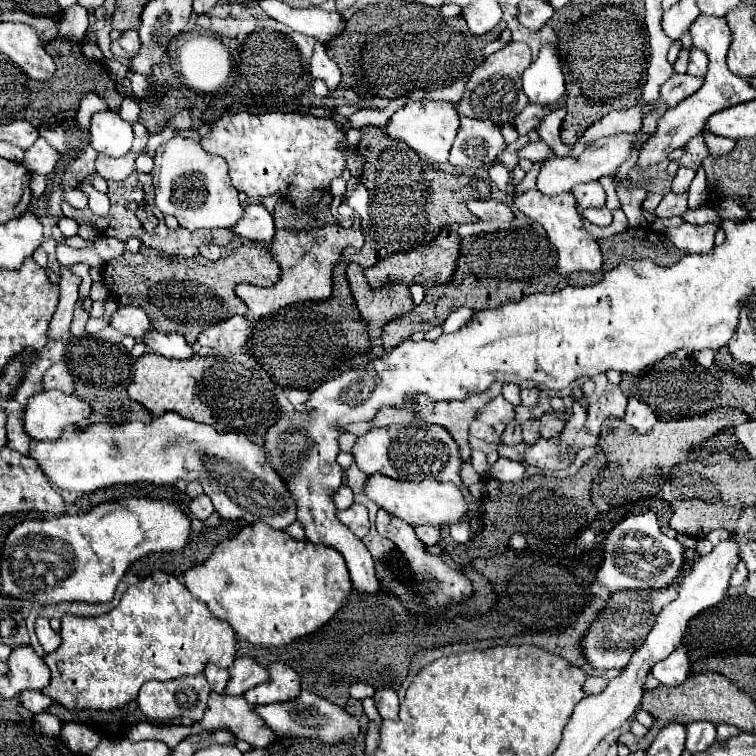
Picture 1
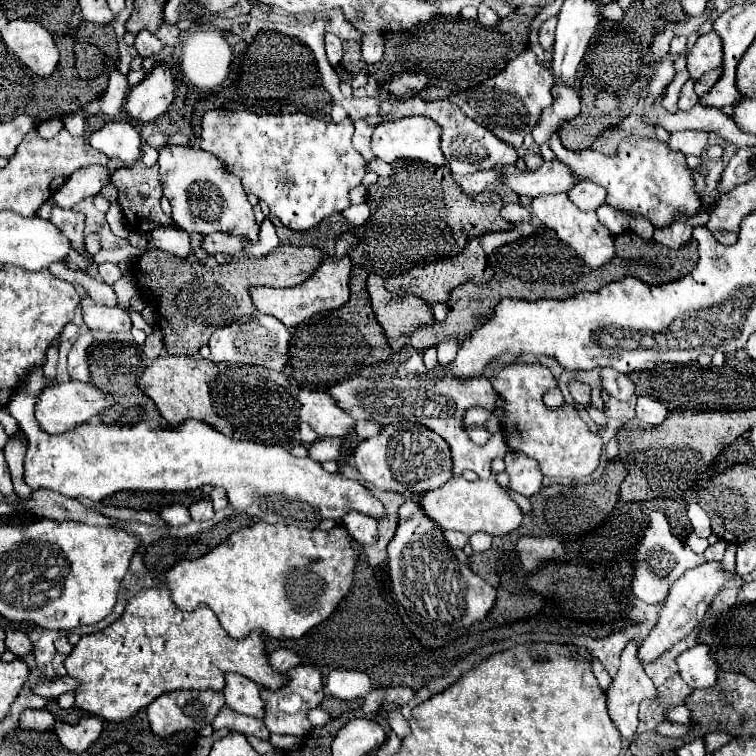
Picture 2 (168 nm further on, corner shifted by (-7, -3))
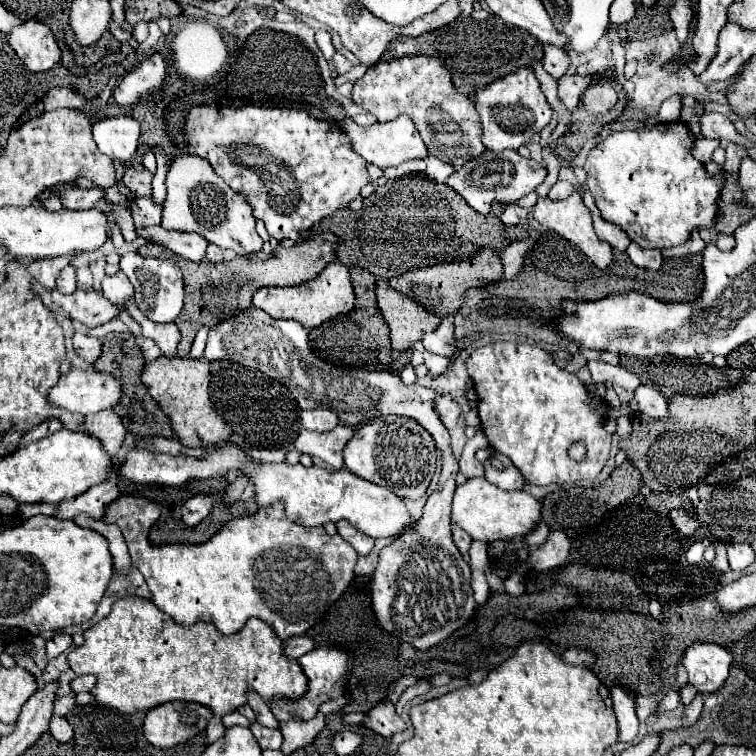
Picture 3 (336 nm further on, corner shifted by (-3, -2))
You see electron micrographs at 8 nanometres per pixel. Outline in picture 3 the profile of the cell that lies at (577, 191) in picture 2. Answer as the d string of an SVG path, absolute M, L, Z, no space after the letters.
M559 180L559 182L549 190L549 198L551 198L551 200L565 200L565 198L569 198L575 190L579 190L579 194L585 192L583 186L575 186L575 184L571 184L571 182Z

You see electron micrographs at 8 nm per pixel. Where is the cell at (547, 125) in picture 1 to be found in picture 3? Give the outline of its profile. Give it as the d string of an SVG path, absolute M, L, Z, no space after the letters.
M669 122L651 130L611 132L587 156L587 188L591 190L601 216L621 226L633 242L645 248L667 248L683 244L693 228L711 228L717 214L717 198L723 186L723 174L707 174L703 164L691 156L693 136L685 124Z

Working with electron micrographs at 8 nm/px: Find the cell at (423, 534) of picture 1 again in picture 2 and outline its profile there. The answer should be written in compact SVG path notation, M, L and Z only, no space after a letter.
M443 531L443 535L453 549L463 549L469 543L469 535L463 535L463 533L457 533L457 531Z

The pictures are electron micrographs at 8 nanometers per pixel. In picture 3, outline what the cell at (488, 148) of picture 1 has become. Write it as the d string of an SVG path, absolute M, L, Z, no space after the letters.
M403 56L391 62L379 62L355 82L353 100L371 112L379 122L395 120L399 114L411 116L429 154L455 168L485 152L481 142L479 114L475 112L473 102L453 88L449 70L437 58Z

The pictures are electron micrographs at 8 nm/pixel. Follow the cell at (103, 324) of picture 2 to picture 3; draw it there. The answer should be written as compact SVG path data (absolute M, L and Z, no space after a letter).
M59 290L51 292L53 302L71 318L87 328L107 324L119 316L119 310L95 290L75 290L73 294L61 294Z

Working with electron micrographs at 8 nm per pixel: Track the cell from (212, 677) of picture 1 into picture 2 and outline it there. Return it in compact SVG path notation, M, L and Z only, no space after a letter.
M227 673L225 681L227 685L225 685L223 695L225 695L227 707L239 713L263 719L265 709L263 709L263 699L261 699L261 687L255 681L241 677L237 673Z

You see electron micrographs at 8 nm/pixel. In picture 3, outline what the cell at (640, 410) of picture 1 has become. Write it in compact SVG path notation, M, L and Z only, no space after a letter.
M639 386L635 390L639 412L651 418L663 418L667 414L667 400L651 386Z

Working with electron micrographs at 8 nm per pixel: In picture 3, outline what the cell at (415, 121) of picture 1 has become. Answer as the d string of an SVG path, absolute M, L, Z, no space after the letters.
M399 116L391 122L377 122L369 128L359 128L351 118L345 118L339 122L341 130L351 138L353 142L353 150L363 156L367 162L385 168L385 166L399 166L407 160L417 160L417 158L427 158L427 146L421 140L419 130L415 130L415 122L411 122L411 118L407 116Z

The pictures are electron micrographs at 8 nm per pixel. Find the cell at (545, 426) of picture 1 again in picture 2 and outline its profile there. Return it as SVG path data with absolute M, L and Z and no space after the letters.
M505 363L497 367L491 375L491 385L499 393L499 397L505 401L503 405L503 423L501 423L501 433L511 451L523 453L531 459L535 459L541 467L541 473L547 477L585 477L591 475L599 467L599 459L603 453L603 441L601 437L593 435L587 427L587 423L579 417L579 411L575 405L561 405L555 409L545 407L543 403L543 393L555 387L555 377L553 373L539 365L539 363Z

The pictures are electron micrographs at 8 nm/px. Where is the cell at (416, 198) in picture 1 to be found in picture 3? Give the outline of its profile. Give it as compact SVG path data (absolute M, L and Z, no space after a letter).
M407 174L407 178L387 180L377 186L375 192L363 200L359 212L349 208L337 210L305 234L333 232L339 238L335 254L345 266L359 266L379 278L393 278L411 268L469 258L483 246L503 250L509 242L527 236L527 228L505 226L499 212L501 208L497 206L483 216L471 210L451 186L437 184L423 174Z

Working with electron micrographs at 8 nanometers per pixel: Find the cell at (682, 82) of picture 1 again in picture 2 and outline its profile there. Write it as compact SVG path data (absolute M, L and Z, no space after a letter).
M719 67L719 69L715 69L715 71L709 71L707 75L703 75L703 77L699 79L699 83L695 83L695 93L697 93L699 97L705 95L705 93L719 81L721 73L723 73L723 67Z

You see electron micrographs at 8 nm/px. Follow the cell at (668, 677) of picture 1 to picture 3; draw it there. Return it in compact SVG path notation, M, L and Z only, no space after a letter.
M693 642L685 654L681 664L689 674L689 684L697 688L697 692L715 692L723 686L729 676L733 656L719 644Z

